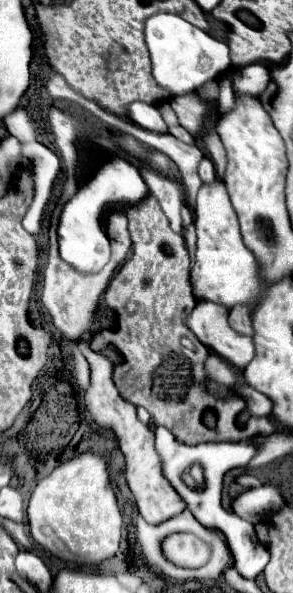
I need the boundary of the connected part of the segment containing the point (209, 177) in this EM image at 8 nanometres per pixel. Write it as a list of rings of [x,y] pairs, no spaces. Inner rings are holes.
[[[203,158],[199,164],[199,176],[205,184],[213,184],[217,174],[215,172],[214,164],[209,158]]]

